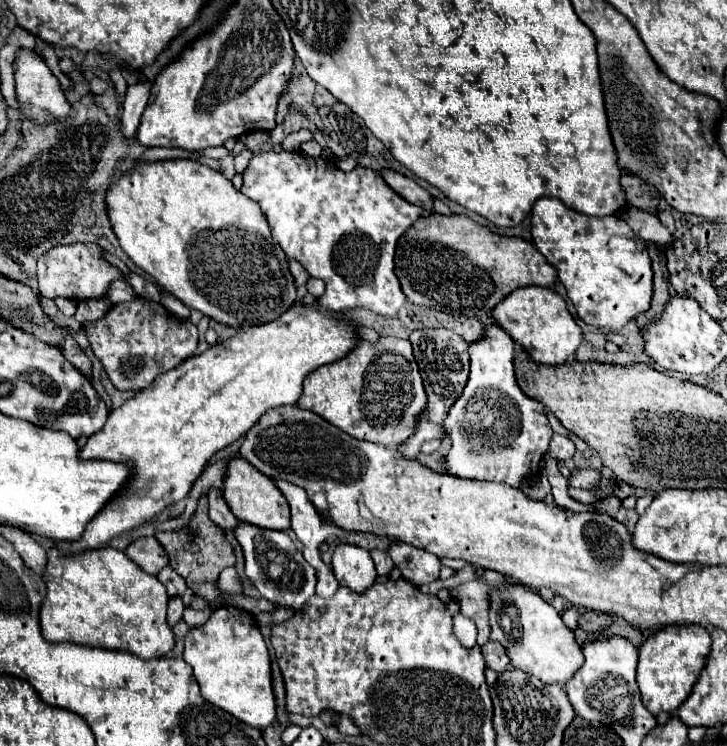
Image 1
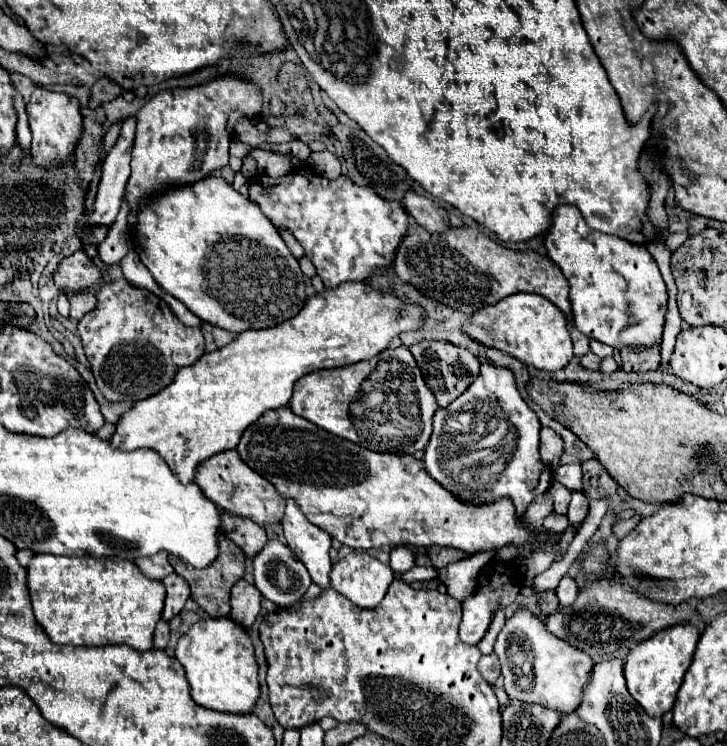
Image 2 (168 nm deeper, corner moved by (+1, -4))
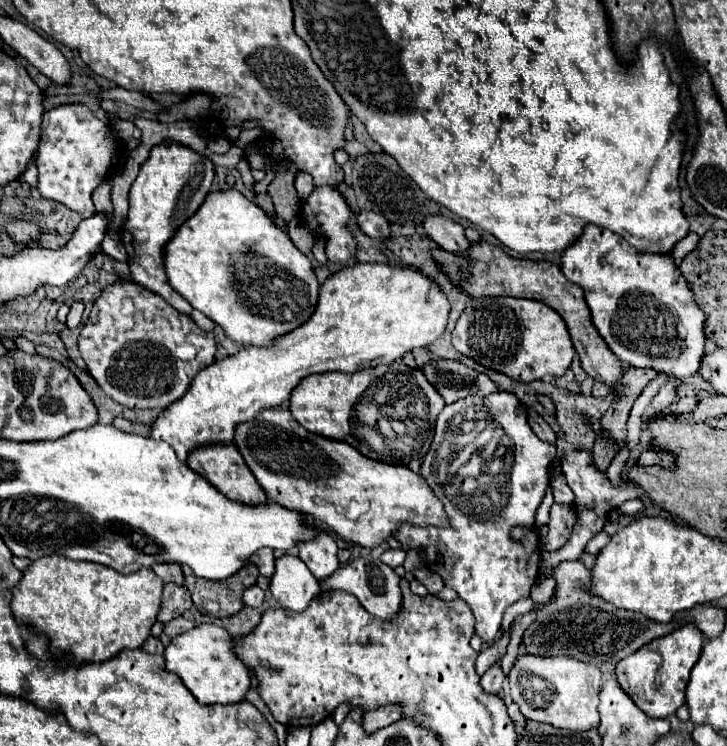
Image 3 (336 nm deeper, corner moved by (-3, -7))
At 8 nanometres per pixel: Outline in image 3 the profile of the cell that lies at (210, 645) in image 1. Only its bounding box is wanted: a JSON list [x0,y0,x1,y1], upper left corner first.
[164,624,250,704]

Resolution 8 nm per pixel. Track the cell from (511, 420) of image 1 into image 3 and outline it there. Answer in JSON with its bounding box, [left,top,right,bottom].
[396,392,556,644]

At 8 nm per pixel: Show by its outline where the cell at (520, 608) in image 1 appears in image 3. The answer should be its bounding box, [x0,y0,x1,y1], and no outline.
[510,654,600,730]

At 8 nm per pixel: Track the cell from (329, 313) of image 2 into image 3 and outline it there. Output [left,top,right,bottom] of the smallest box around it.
[148,262,450,464]

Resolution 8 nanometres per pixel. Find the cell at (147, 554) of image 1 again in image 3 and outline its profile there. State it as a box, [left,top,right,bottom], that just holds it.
[152,564,182,584]

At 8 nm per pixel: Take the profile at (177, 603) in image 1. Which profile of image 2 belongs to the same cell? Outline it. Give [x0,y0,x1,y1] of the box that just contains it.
[154,621,170,649]

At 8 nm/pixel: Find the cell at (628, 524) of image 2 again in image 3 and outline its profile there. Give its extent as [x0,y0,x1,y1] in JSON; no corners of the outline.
[586,530,610,554]

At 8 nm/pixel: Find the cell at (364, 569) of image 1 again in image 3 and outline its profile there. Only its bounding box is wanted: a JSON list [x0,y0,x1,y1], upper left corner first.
[320,556,402,620]

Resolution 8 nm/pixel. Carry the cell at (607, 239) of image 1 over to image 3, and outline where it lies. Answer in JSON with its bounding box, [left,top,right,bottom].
[562,224,704,378]

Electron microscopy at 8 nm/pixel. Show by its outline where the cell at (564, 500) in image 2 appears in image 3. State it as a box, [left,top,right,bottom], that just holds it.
[542,504,578,550]

